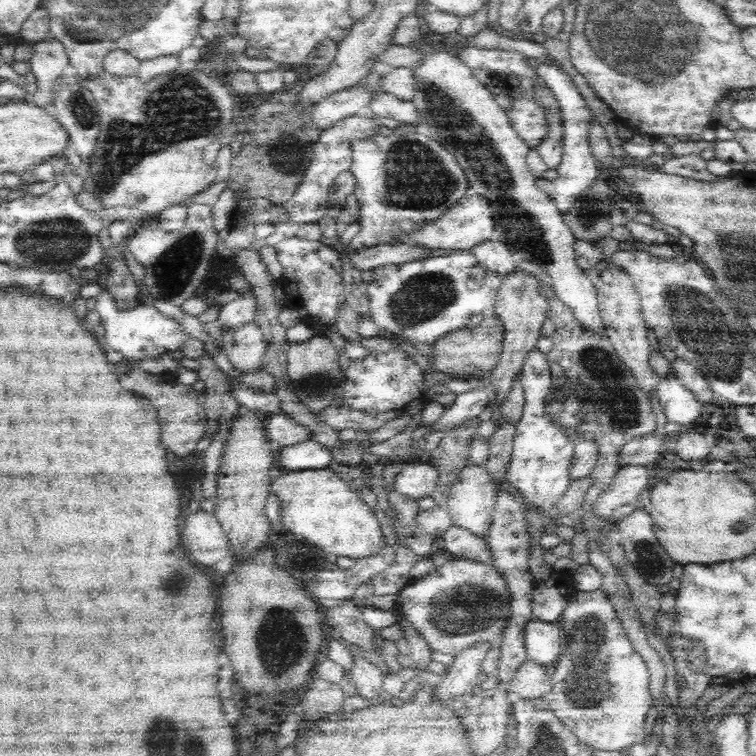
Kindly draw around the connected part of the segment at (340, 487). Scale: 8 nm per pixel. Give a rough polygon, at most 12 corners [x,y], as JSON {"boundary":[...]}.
{"boundary":[[334,467],[276,472],[284,528],[332,558],[387,545]]}

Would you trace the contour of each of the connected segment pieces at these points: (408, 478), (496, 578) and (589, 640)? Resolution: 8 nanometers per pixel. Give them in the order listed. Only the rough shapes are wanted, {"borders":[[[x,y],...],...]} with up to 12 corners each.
{"borders":[[[430,462],[406,464],[393,491],[412,500],[432,496],[438,475]],[[454,559],[398,594],[430,650],[499,646],[512,607],[492,563]],[[606,592],[559,627],[549,709],[580,742],[640,744],[649,670]]]}

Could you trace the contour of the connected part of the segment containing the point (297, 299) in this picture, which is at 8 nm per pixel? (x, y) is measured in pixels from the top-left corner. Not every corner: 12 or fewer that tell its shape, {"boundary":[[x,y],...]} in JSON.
{"boundary":[[322,241],[276,243],[284,306],[333,326],[345,302],[338,253]]}

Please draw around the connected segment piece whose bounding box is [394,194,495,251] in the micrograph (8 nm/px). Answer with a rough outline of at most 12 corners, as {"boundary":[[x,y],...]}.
{"boundary":[[466,195],[398,244],[468,251],[491,240],[490,201]]}

